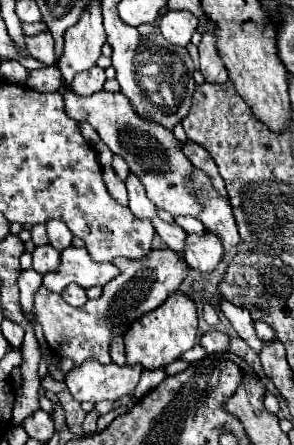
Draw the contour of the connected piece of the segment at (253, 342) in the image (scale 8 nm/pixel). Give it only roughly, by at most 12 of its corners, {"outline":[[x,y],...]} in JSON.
{"outline":[[221,299],[221,311],[234,330],[260,352],[262,340],[246,308]]}

